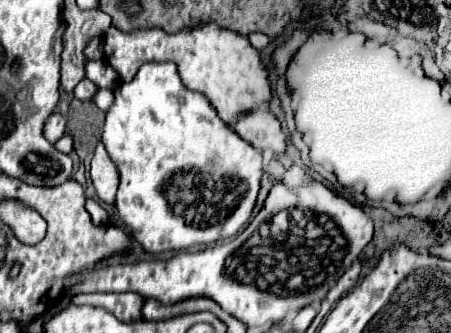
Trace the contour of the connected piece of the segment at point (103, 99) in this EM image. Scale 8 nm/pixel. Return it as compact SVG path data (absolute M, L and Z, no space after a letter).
M98 89L96 95L92 97L92 101L94 101L94 103L98 105L98 109L102 109L102 111L106 111L106 109L112 105L112 99L114 99L112 89Z

